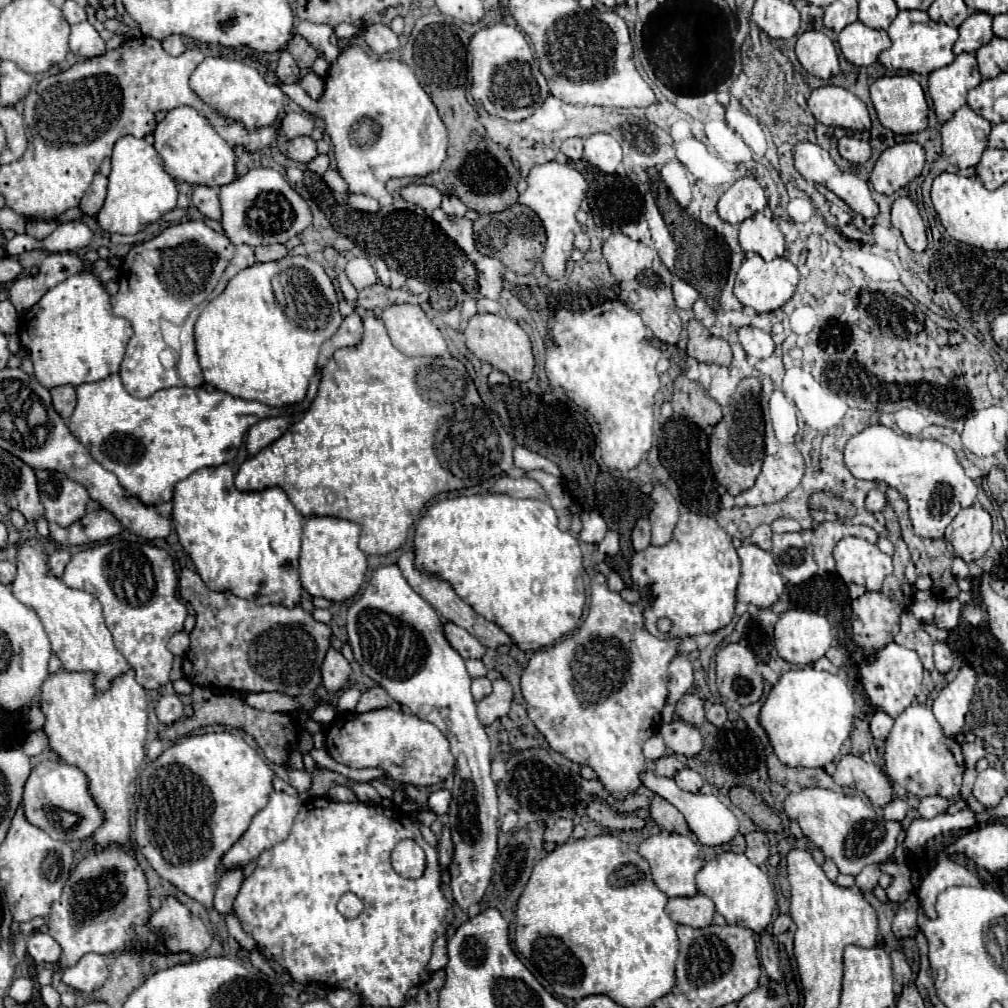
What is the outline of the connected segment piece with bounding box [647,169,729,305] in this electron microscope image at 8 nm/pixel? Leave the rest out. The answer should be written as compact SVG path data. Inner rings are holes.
M649 169L647 173L651 177L651 185L655 185L655 189L657 189L657 207L659 207L659 211L661 211L675 243L677 243L675 275L681 277L683 281L687 281L689 285L693 285L701 293L701 297L707 299L707 303L715 305L727 279L725 277L703 277L703 271L729 271L729 247L727 247L727 243L721 239L719 233L705 227L703 223L699 225L699 221L691 219L687 215L687 211L679 207L679 203L669 195L667 187L663 185L657 169Z

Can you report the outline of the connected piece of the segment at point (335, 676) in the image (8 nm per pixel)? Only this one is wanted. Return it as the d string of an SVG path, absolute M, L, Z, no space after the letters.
M329 649L325 663L321 667L321 677L323 677L323 685L327 691L339 691L347 685L351 675L351 665L349 661L335 649Z

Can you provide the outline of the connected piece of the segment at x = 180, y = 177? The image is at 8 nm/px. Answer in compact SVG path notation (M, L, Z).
M177 107L167 113L167 117L155 127L155 149L161 157L165 171L181 183L191 185L209 185L209 187L221 187L231 183L235 175L235 153L233 147L225 143L223 137L219 137L207 123L205 117L201 117L191 107Z

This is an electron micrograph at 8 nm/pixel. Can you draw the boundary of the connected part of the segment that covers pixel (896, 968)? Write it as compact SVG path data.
M893 951L893 953L891 953L891 959L893 959L893 979L895 979L895 993L897 993L897 997L899 997L899 993L901 993L903 985L907 985L907 983L911 981L913 973L911 973L911 967L907 965L907 961L905 961L905 955L903 955L901 951Z

